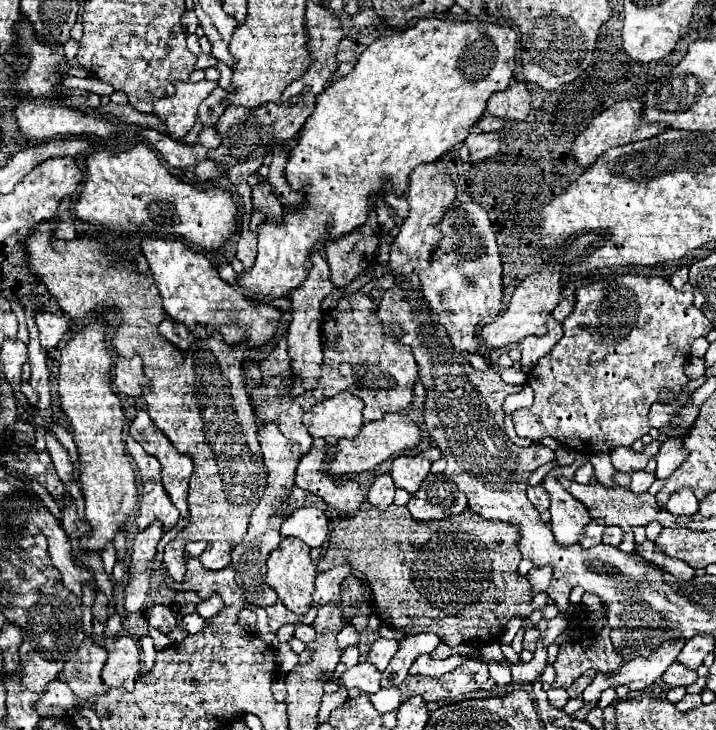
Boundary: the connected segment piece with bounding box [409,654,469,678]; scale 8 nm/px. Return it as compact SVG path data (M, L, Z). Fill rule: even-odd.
M428 654L419 656L410 667L411 675L425 675L439 678L451 670L455 670L457 666L461 666L469 656L451 656L445 660L437 660L431 658Z

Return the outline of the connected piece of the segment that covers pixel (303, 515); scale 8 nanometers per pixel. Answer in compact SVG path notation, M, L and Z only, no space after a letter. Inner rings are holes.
M315 506L295 510L281 526L281 536L301 538L310 548L323 546L327 534L329 534L327 518Z

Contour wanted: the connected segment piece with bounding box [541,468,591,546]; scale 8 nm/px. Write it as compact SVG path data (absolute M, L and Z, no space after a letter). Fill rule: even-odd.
M555 468L543 478L543 488L549 494L551 506L551 530L555 534L555 540L559 546L571 546L579 544L579 538L585 530L585 526L591 522L591 516L587 508L573 498L561 484L559 484L559 474L563 470Z

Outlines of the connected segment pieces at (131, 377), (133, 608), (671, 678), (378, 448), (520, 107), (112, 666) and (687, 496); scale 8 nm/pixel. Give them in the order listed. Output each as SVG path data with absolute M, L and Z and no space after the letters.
M119 358L119 378L113 378L113 384L119 392L127 396L141 396L143 388L149 388L149 382L141 370L141 358Z
M153 522L145 530L141 530L133 540L133 554L129 562L129 582L125 588L125 602L123 602L127 612L139 612L147 602L149 578L153 572L153 558L161 536L163 536L163 524Z
M679 662L671 664L671 666L665 670L665 674L663 674L663 684L665 684L667 688L677 688L677 686L687 688L687 686L691 686L695 680L697 680L697 672L685 668L685 666L679 664Z
M385 414L377 422L363 424L359 436L355 436L351 440L341 438L339 444L337 444L335 456L329 460L329 470L333 474L367 472L367 470L373 470L377 464L385 462L387 458L391 458L393 454L397 456L403 450L417 448L419 442L421 442L421 432L419 432L419 426L413 420L409 420L407 416L399 416L399 414Z
M523 82L493 94L487 100L487 112L503 120L525 120L531 108L531 96Z
M131 636L107 638L105 650L109 652L109 658L107 658L107 664L101 674L103 682L109 688L133 690L133 684L141 672L137 642Z
M683 488L673 492L669 502L665 504L665 510L677 516L691 516L699 512L699 500L693 496L693 492L689 492L689 488Z

